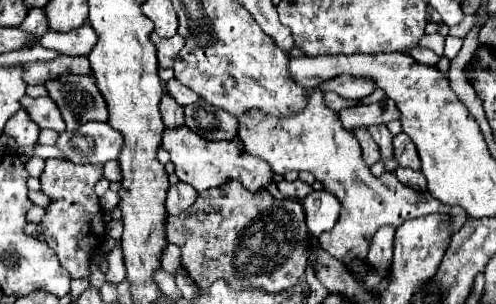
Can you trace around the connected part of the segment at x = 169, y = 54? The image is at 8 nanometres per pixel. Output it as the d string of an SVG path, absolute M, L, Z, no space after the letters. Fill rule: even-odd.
M152 33L152 43L158 49L158 65L166 69L166 67L174 65L176 57L178 57L178 51L184 47L184 37L174 35L170 39L162 39L156 33Z

